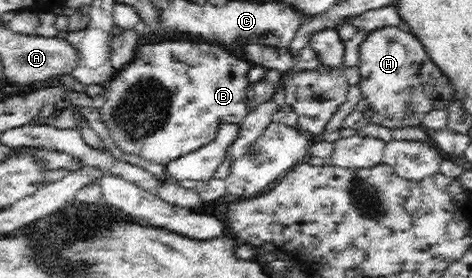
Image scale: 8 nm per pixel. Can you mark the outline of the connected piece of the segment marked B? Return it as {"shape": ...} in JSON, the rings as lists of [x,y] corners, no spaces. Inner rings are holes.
{"shape":[[[163,41],[160,43],[151,43],[144,46],[140,46],[136,51],[136,58],[127,63],[122,68],[117,71],[117,74],[110,80],[110,82],[104,85],[104,91],[101,93],[103,95],[103,106],[97,110],[99,114],[99,122],[107,128],[107,132],[113,140],[115,148],[121,152],[121,154],[127,154],[127,156],[137,156],[145,162],[152,162],[157,164],[157,166],[169,166],[173,162],[180,160],[181,158],[187,157],[193,152],[198,152],[202,150],[207,144],[210,144],[215,140],[217,132],[224,125],[243,125],[246,119],[249,117],[249,88],[253,85],[251,80],[249,80],[249,74],[251,70],[255,68],[257,64],[245,60],[239,59],[235,56],[229,54],[223,46],[219,44],[200,42],[193,43],[191,41]]]}

